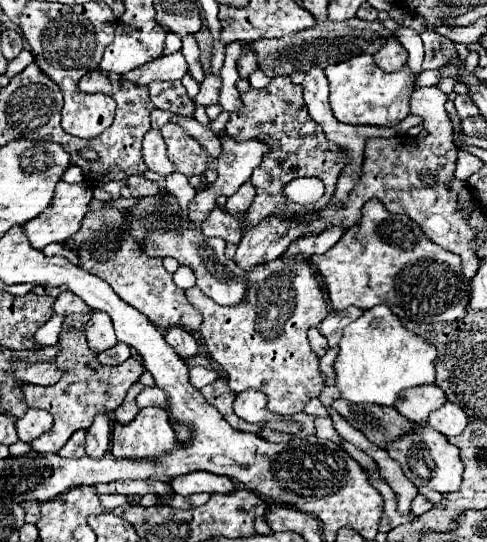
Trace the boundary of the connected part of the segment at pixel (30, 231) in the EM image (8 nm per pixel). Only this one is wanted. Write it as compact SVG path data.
M59 182L55 186L55 196L51 200L51 204L45 208L45 212L41 216L37 216L35 220L29 220L25 224L25 232L29 236L29 242L33 248L43 250L47 244L51 242L59 242L63 244L65 240L69 240L81 226L85 214L89 212L89 204L93 200L93 188L91 184L67 184L67 182Z

